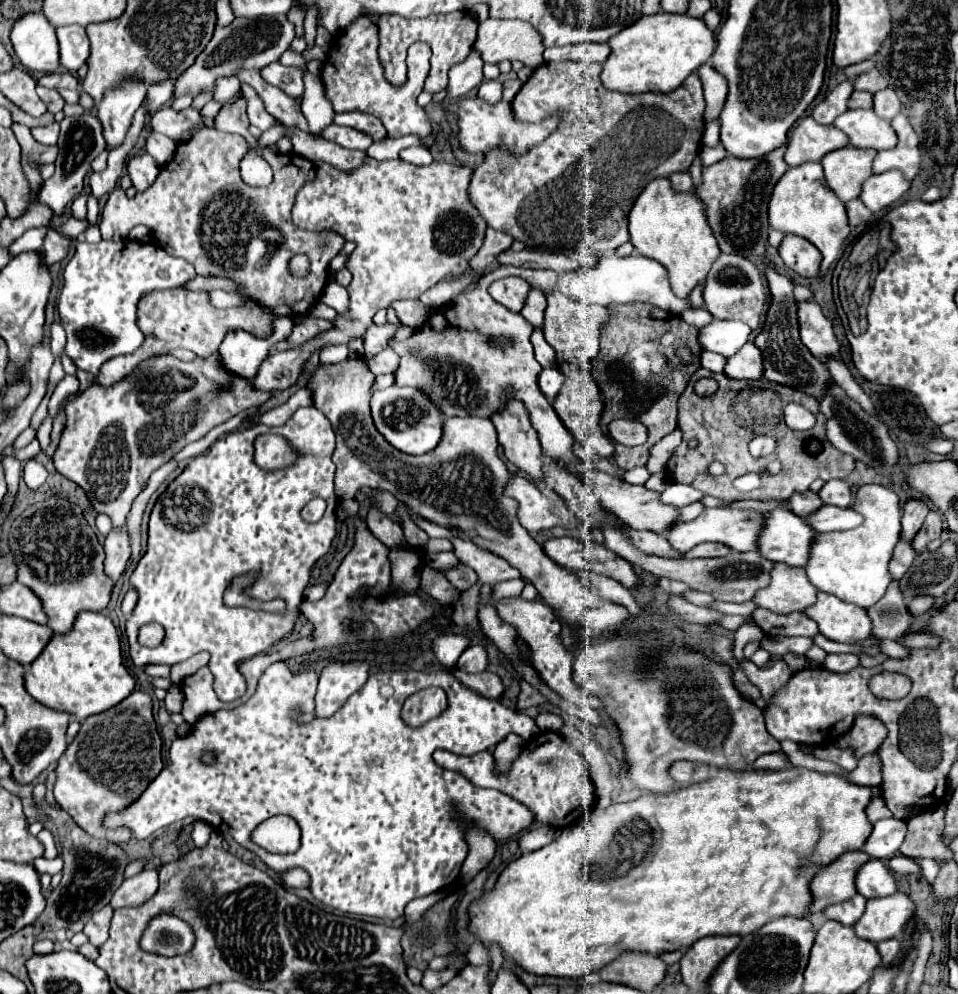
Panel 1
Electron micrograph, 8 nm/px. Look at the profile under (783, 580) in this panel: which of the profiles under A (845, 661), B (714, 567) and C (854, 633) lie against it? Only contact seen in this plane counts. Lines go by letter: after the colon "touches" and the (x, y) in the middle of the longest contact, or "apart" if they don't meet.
A: apart
B: touches (765, 585)
C: touches (813, 603)

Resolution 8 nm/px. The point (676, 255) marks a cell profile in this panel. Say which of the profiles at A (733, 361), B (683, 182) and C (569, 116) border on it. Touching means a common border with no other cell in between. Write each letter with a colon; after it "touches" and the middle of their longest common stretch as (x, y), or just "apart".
A: apart
B: touches (674, 190)
C: touches (636, 200)

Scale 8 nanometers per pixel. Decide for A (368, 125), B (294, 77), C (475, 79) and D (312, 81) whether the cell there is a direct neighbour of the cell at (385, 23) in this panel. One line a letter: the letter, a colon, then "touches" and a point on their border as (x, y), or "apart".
A: apart
B: apart
C: touches (453, 65)
D: apart

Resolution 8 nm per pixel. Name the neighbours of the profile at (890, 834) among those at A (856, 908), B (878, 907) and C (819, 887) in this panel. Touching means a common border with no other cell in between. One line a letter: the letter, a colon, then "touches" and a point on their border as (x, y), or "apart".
A: apart
B: apart
C: touches (865, 853)

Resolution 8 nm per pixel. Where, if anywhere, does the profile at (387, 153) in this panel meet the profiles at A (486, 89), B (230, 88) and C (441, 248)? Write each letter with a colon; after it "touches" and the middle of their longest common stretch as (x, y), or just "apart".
A: apart
B: apart
C: touches (385, 159)

